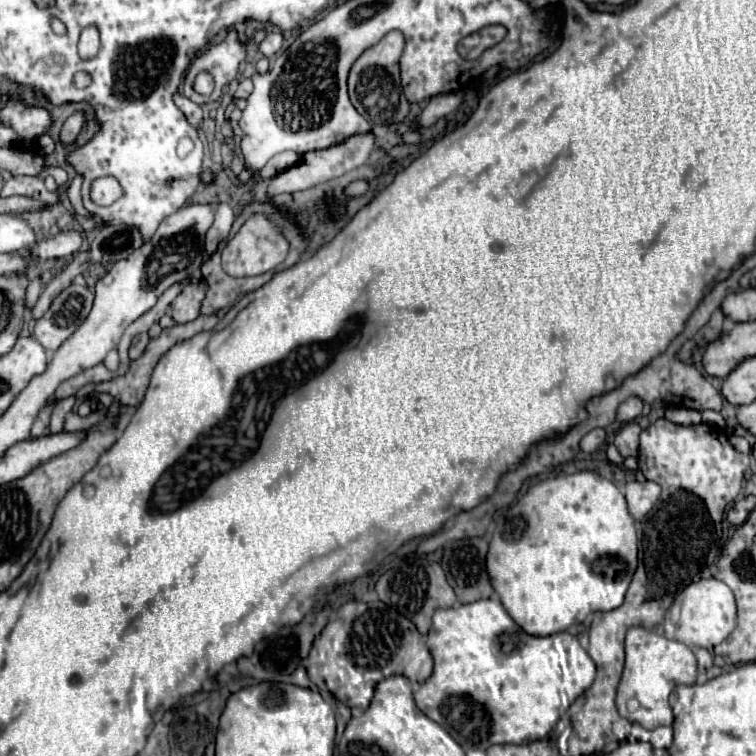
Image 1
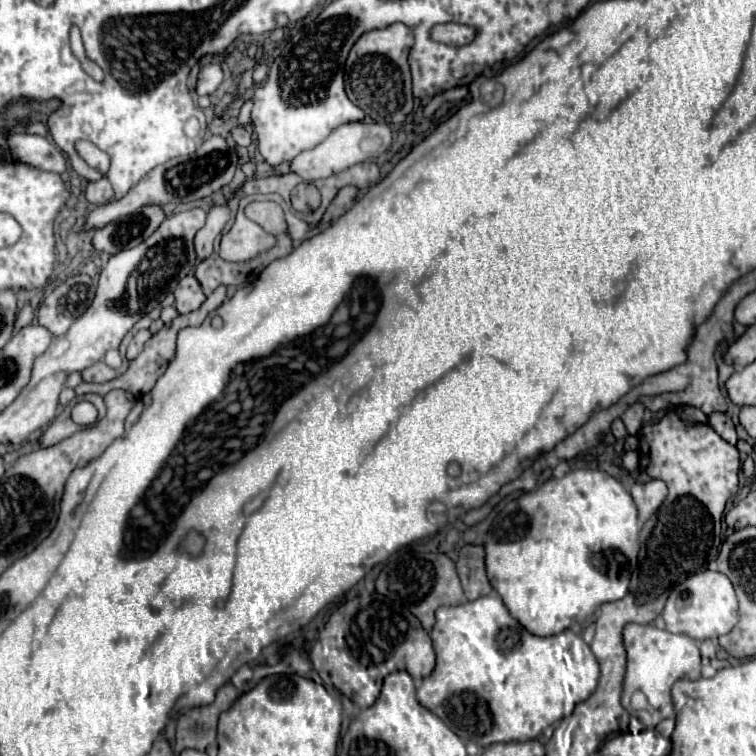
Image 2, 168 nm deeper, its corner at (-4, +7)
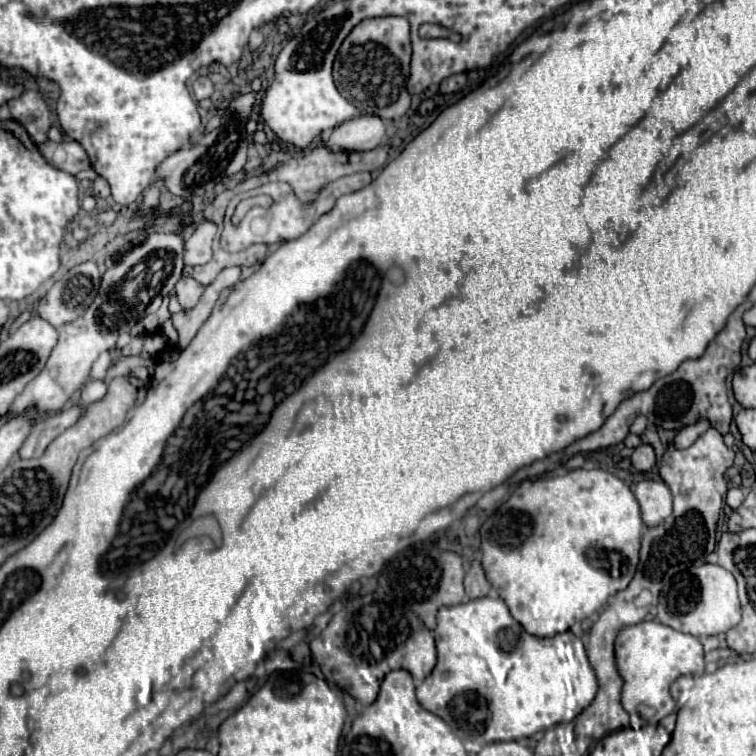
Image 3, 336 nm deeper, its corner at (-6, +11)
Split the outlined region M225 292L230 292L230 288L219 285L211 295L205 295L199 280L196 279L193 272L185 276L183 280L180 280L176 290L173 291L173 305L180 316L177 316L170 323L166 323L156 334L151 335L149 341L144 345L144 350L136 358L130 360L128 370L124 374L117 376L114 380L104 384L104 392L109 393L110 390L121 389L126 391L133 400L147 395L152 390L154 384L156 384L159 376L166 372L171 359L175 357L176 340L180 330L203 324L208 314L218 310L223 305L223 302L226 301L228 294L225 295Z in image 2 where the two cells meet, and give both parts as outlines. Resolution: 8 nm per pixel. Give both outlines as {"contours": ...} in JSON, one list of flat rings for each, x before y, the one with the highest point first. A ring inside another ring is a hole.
{"contours":[[[194,273,185,276,180,280,176,290,173,291,173,305,177,309,179,315,189,314,198,310,205,302,206,295,199,280,196,279]],[[219,285,211,295,206,295,205,302,201,304,198,310,195,310,189,314,184,314,177,316,170,323,166,323,163,328,159,330,156,334,151,335,149,341,144,345,144,350,137,355,136,358,130,360,129,368,124,374,117,376,114,380,108,381,104,384,104,392,109,393,113,389,121,389,126,391,126,393,137,400,143,395,147,395,150,390,152,390,156,380,159,376,162,376,168,367,168,364,171,363,171,359,175,357,176,352,176,340,178,338,178,333,182,328,195,327,203,324,203,321,208,317,209,313,218,310,223,302,226,301,228,294,225,295,225,292,230,292,230,288]]]}

